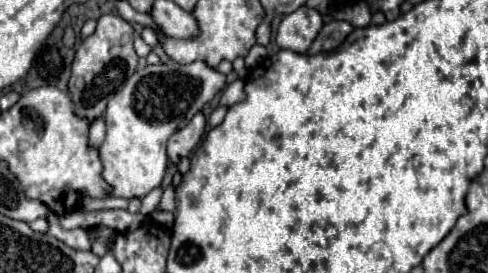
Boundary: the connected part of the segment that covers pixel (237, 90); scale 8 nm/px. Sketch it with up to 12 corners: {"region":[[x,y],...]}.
{"region":[[235,79],[221,93],[221,105],[231,105],[245,99],[241,79]]}

